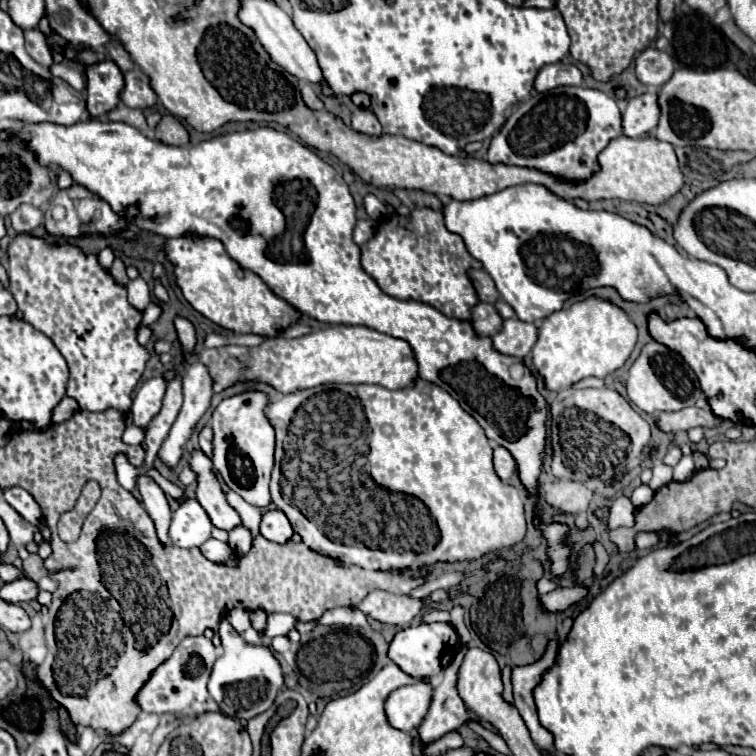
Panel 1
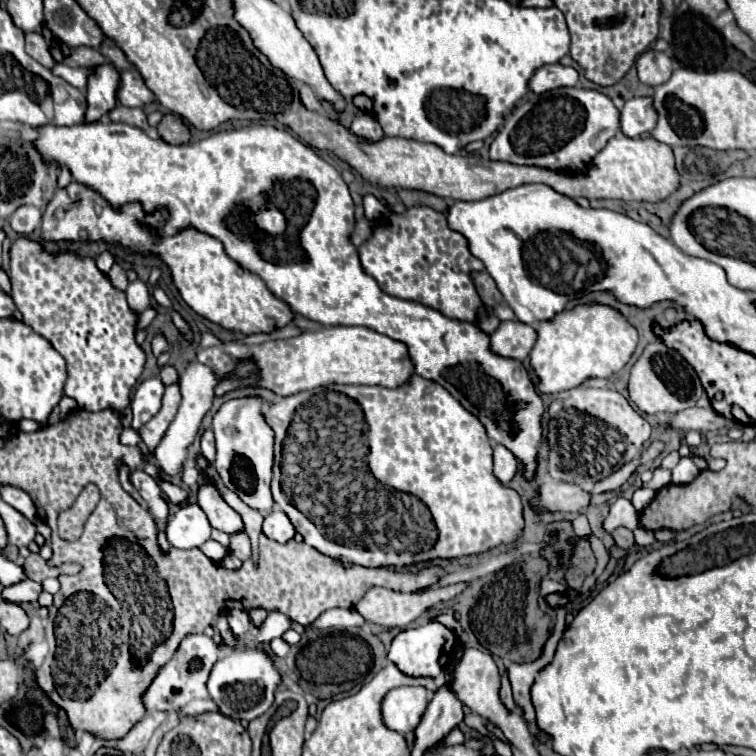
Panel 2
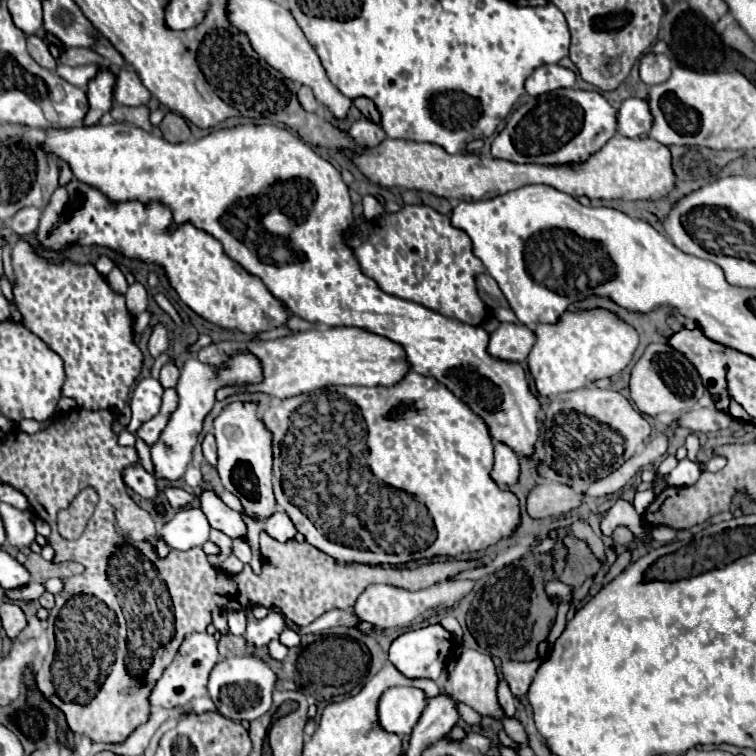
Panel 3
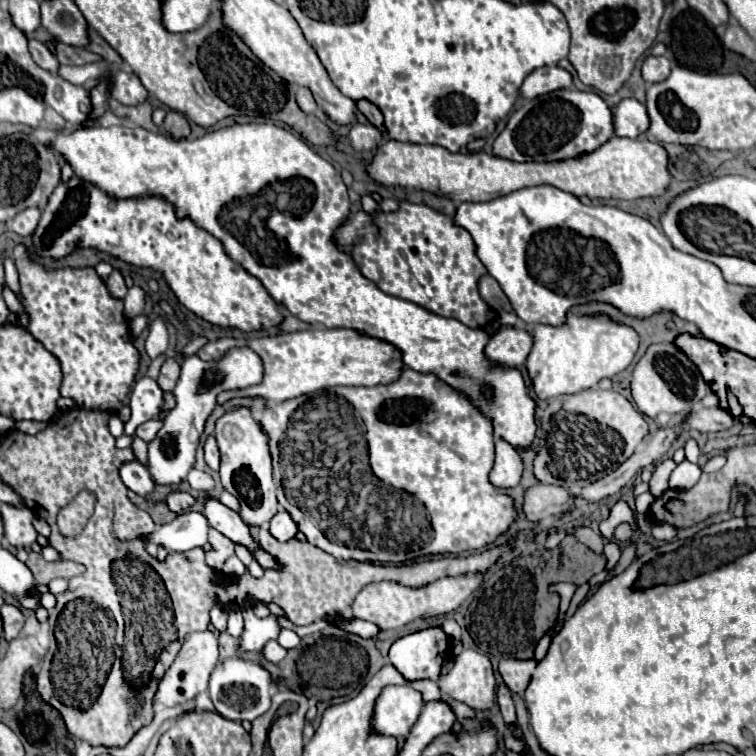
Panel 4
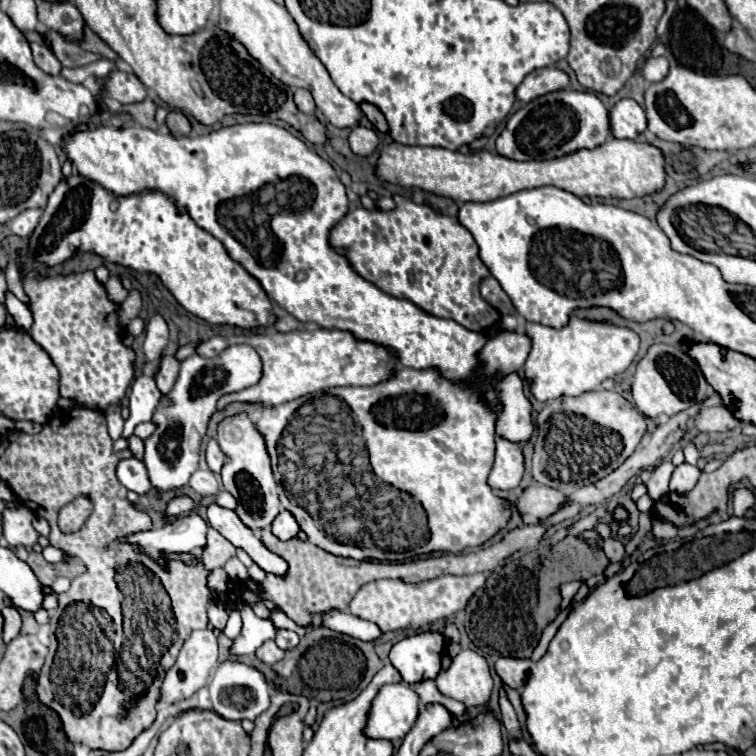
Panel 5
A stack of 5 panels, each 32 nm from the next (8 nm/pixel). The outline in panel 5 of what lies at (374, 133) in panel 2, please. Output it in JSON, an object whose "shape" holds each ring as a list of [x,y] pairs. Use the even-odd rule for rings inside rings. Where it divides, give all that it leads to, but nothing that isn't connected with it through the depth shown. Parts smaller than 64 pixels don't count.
{"shape":[[[354,126],[350,136],[350,148],[354,154],[360,154],[360,156],[366,156],[366,154],[372,154],[380,142],[378,138],[378,132],[374,128],[366,128],[366,126]]]}

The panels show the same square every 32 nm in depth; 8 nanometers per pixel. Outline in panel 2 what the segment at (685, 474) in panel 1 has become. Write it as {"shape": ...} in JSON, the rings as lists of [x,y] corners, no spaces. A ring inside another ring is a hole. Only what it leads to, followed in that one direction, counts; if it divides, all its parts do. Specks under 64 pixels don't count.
{"shape":[[[686,456],[686,458],[682,458],[680,462],[678,462],[678,466],[672,470],[672,482],[674,484],[688,484],[688,482],[692,482],[696,476],[698,476],[698,468],[696,468],[696,464],[692,462],[692,458],[690,456]]]}

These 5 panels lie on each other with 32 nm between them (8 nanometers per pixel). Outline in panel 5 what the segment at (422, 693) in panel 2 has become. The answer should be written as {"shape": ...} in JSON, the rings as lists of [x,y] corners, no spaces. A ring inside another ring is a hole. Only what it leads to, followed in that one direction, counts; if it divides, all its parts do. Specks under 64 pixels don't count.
{"shape":[[[386,684],[372,702],[366,736],[398,740],[404,738],[418,718],[420,696],[408,684]]]}

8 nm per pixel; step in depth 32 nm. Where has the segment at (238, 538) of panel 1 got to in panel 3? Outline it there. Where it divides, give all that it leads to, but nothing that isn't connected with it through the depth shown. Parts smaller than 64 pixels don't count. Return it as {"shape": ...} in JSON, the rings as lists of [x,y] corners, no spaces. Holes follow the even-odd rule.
{"shape":[[[234,540],[232,542],[232,552],[242,560],[242,562],[250,562],[252,554],[250,554],[250,544],[244,540]]]}

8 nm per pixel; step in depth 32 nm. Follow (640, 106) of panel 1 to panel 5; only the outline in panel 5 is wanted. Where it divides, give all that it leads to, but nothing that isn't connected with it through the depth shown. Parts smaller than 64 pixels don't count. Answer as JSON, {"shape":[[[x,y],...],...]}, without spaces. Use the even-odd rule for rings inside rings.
{"shape":[[[624,98],[618,104],[614,104],[614,108],[610,110],[610,122],[612,122],[612,134],[616,138],[634,140],[648,128],[644,108],[630,98]]]}

